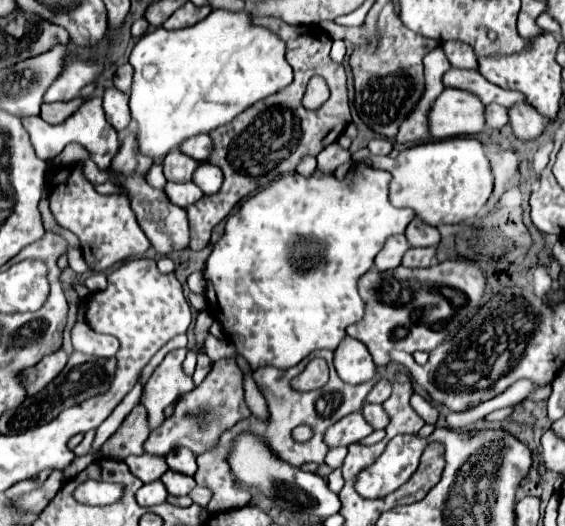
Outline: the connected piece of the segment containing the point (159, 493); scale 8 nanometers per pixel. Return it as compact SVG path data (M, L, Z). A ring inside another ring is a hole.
M160 480L152 482L152 484L144 484L136 492L136 500L140 506L156 506L156 504L166 502L166 498L168 498L168 490Z

